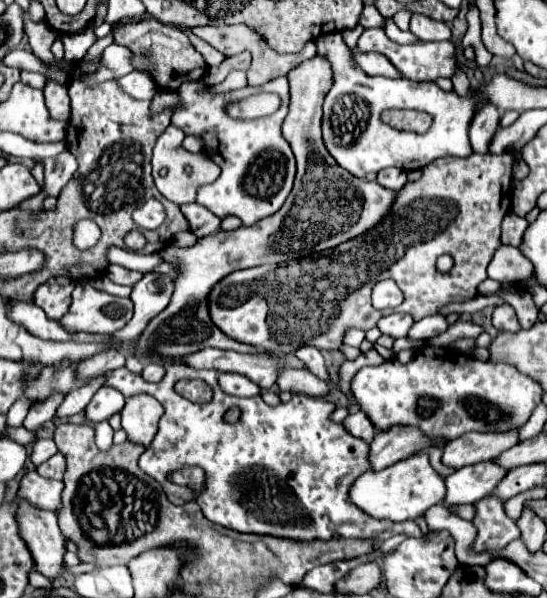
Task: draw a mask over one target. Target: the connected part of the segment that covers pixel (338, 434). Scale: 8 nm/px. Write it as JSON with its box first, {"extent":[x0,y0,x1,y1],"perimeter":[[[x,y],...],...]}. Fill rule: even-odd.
{"extent":[102,361,424,545],"perimeter":[[[164,361],[166,375],[158,383],[148,383],[142,379],[142,375],[130,373],[126,367],[112,369],[102,373],[104,379],[102,387],[114,387],[124,397],[134,397],[140,393],[152,395],[158,399],[164,407],[164,415],[160,419],[160,435],[156,435],[154,443],[140,455],[140,469],[154,477],[170,501],[184,503],[188,499],[188,491],[184,487],[178,487],[166,479],[170,471],[182,469],[186,465],[198,465],[206,473],[204,489],[196,495],[196,503],[200,505],[206,519],[212,523],[218,523],[222,527],[240,531],[240,533],[258,533],[258,535],[274,535],[282,539],[294,539],[294,541],[314,541],[314,539],[372,539],[376,545],[382,541],[394,537],[394,535],[406,535],[406,537],[424,537],[420,533],[418,525],[414,521],[376,521],[362,513],[358,507],[348,503],[348,481],[354,481],[362,473],[370,469],[368,465],[368,445],[364,441],[358,441],[352,437],[340,423],[332,423],[328,417],[334,411],[334,405],[326,399],[316,399],[310,395],[292,395],[288,403],[278,403],[276,407],[270,407],[262,401],[262,397],[230,397],[228,393],[222,393],[218,387],[218,371],[216,369],[190,369],[188,365],[182,365],[178,361]],[[178,379],[202,379],[214,389],[214,399],[206,405],[196,405],[184,397],[180,397],[174,391],[174,383]],[[230,407],[240,407],[242,417],[238,423],[230,425],[224,421],[224,413]]]}

